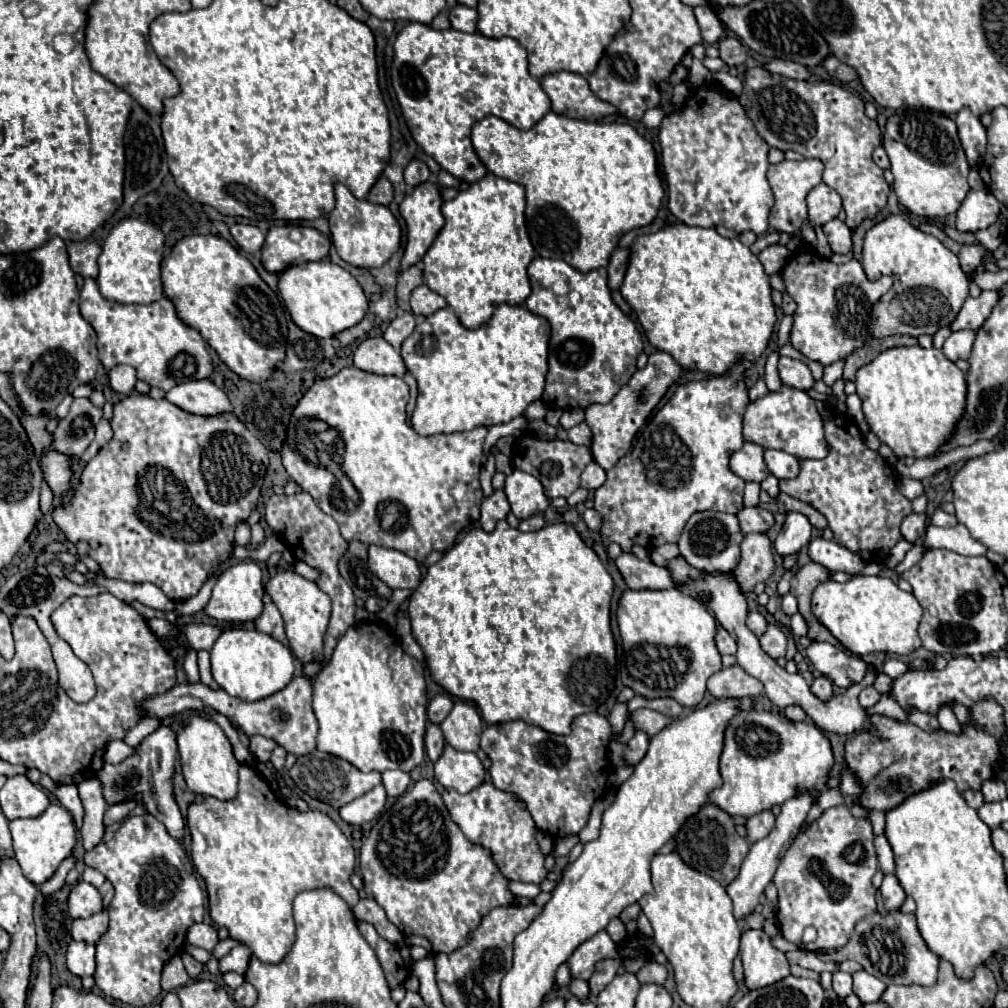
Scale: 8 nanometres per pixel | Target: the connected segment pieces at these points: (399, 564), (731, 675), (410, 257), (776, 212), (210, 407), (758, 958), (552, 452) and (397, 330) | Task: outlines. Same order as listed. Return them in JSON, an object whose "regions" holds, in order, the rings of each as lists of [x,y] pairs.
{"regions":[[[[369,546],[369,570],[389,584],[389,588],[409,588],[415,590],[421,582],[419,564],[405,556],[403,552],[381,548],[381,546]]],[[[733,664],[713,674],[707,680],[707,690],[715,698],[757,698],[763,692],[763,684],[749,676],[741,666]]],[[[433,182],[419,184],[403,198],[399,210],[407,224],[407,246],[401,260],[401,270],[407,270],[409,266],[421,262],[445,224],[439,186]]],[[[783,160],[779,164],[771,164],[767,170],[767,180],[771,184],[773,196],[775,196],[775,204],[771,208],[769,214],[769,226],[777,232],[787,232],[787,234],[795,234],[801,224],[807,220],[807,194],[811,188],[815,188],[817,184],[821,184],[821,174],[823,174],[823,164],[821,160],[801,160],[801,162],[791,162],[791,160]]],[[[189,380],[171,388],[165,396],[171,404],[197,416],[217,416],[233,412],[233,406],[223,390],[219,390],[211,380]]],[[[749,930],[741,938],[741,958],[745,968],[745,986],[759,990],[789,976],[789,962],[775,950],[763,930]]],[[[523,436],[517,444],[517,450],[515,450],[515,456],[513,456],[513,466],[517,470],[523,470],[523,472],[529,472],[531,476],[535,476],[543,484],[545,494],[549,498],[557,498],[557,496],[567,498],[579,488],[581,472],[585,470],[585,466],[591,460],[593,460],[593,456],[591,456],[589,448],[577,446],[569,440],[547,442],[547,440],[539,440],[535,436]]],[[[403,312],[403,314],[399,314],[399,316],[395,316],[395,318],[391,320],[391,324],[387,326],[383,338],[385,338],[395,350],[399,350],[401,344],[403,344],[403,340],[405,340],[407,336],[411,336],[413,328],[415,328],[415,316],[413,316],[411,312]]]]}

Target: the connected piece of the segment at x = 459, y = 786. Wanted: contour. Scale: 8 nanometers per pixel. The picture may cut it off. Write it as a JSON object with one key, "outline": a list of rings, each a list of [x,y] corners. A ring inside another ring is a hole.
{"outline":[[[447,744],[443,756],[434,763],[434,776],[443,788],[467,794],[485,782],[487,772],[477,754],[461,752]]]}

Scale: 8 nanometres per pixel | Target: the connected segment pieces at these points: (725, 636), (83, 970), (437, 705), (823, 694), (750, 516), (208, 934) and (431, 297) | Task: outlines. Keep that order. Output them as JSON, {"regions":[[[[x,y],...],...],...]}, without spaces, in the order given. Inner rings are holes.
{"regions":[[[[717,628],[717,634],[715,634],[715,646],[717,650],[721,652],[721,656],[725,654],[735,654],[737,646],[735,646],[735,640],[729,636],[729,632],[725,632],[725,628]]],[[[71,942],[67,948],[67,968],[75,976],[93,976],[95,974],[95,946],[85,942]]],[[[437,694],[427,708],[427,716],[433,724],[441,724],[445,720],[445,716],[451,712],[453,708],[453,700],[447,694]]],[[[819,676],[819,678],[815,678],[815,682],[811,684],[811,692],[813,692],[817,698],[821,698],[821,700],[829,700],[829,698],[833,696],[833,684],[831,684],[829,678]]],[[[741,508],[741,512],[737,512],[737,520],[741,526],[743,534],[749,532],[767,532],[773,526],[773,514],[765,508]]],[[[193,924],[187,932],[187,944],[199,946],[207,952],[213,952],[213,948],[217,946],[219,938],[217,938],[217,928],[211,924]]],[[[425,284],[417,286],[411,292],[411,310],[413,310],[415,316],[431,316],[433,312],[437,312],[445,306],[447,306],[445,298],[441,298],[433,290],[429,290]]]]}

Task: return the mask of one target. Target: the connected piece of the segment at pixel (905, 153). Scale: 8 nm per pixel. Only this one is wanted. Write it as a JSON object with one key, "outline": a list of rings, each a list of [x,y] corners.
{"outline":[[[925,108],[899,110],[887,118],[883,148],[891,160],[891,172],[895,176],[893,190],[909,212],[927,218],[957,212],[969,192],[969,164],[953,118]]]}

